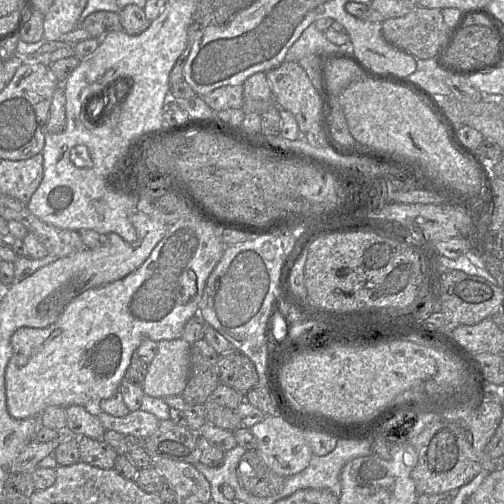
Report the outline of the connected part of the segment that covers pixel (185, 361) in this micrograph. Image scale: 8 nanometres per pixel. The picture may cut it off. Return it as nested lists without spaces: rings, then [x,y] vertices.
[[[183,338],[161,340],[157,342],[157,352],[148,364],[142,390],[145,395],[164,398],[171,395],[180,395],[190,376],[190,347]]]

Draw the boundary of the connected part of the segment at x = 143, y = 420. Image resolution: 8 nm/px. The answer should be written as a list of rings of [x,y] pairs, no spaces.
[[[141,409],[130,411],[122,417],[115,417],[97,410],[97,416],[106,430],[132,435],[139,439],[152,435],[160,423],[155,415]]]

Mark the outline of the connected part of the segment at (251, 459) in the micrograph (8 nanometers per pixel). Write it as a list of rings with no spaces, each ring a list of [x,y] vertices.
[[[247,450],[236,466],[239,485],[256,497],[270,497],[279,493],[285,478],[274,473],[262,461],[255,450]]]

